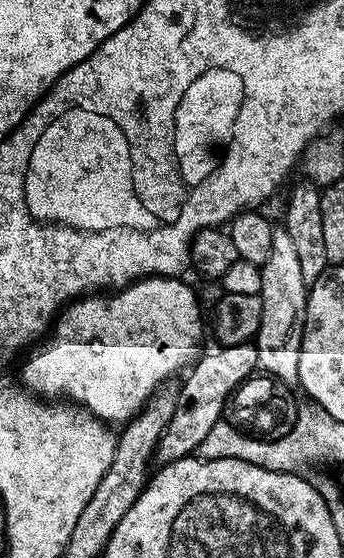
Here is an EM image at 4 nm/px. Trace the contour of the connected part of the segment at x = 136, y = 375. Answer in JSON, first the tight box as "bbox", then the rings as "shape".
{"bbox":[21,277,202,423],"shape":[[[144,277],[109,295],[83,295],[69,302],[59,312],[45,340],[25,354],[21,384],[31,394],[65,399],[107,423],[127,423],[142,412],[169,377],[181,374],[198,360],[201,341],[202,313],[193,291],[178,277]]]}

